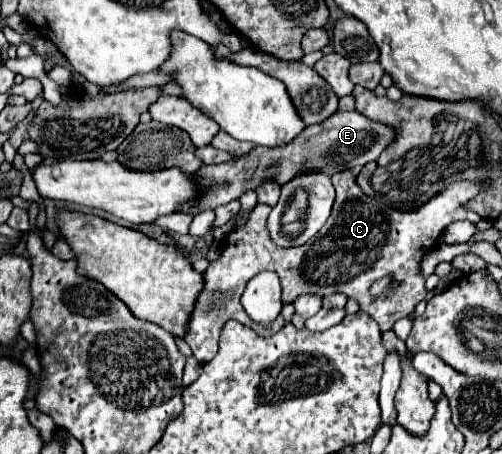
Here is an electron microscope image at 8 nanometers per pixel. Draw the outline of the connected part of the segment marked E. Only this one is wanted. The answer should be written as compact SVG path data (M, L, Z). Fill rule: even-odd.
M337 110L331 118L321 124L307 126L293 142L277 148L253 148L249 154L237 158L235 162L215 164L215 166L201 166L195 174L199 182L199 202L195 206L183 206L181 212L197 214L201 210L215 210L215 206L223 206L231 202L231 198L239 198L245 190L255 190L259 178L275 178L279 184L291 180L295 174L303 170L327 170L327 174L335 174L339 170L365 166L379 158L381 150L395 142L393 126L383 122L375 122L365 114L341 112Z

